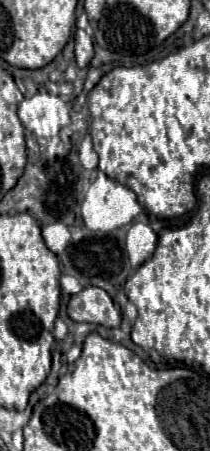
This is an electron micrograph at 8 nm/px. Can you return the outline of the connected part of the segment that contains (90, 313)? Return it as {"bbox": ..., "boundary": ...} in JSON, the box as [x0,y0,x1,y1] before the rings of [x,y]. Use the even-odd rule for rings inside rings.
{"bbox":[67,287,121,327],"boundary":[[[85,287],[73,295],[67,305],[67,313],[73,321],[97,323],[103,327],[119,327],[121,311],[113,305],[113,299],[99,287]]]}

